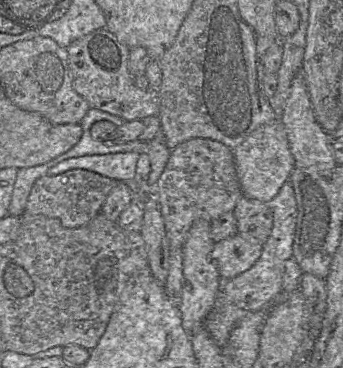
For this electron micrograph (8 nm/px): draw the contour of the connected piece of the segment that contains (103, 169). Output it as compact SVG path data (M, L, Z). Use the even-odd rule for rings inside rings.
M130 151L73 157L49 168L47 175L55 176L72 169L84 169L120 182L131 183L136 175L138 156L138 153Z

